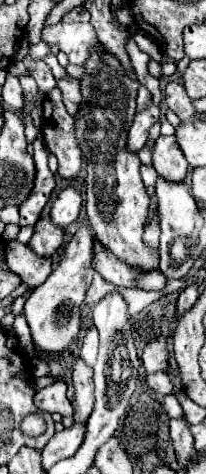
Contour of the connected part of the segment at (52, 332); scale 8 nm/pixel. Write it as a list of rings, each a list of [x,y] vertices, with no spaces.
[[[89,225],[81,227],[67,243],[65,255],[59,261],[57,269],[51,271],[47,281],[35,287],[31,297],[25,301],[25,317],[31,327],[33,345],[45,355],[61,355],[65,349],[69,349],[75,343],[81,331],[81,305],[93,275],[93,269],[91,269],[93,239],[95,235],[91,233],[91,227]]]

